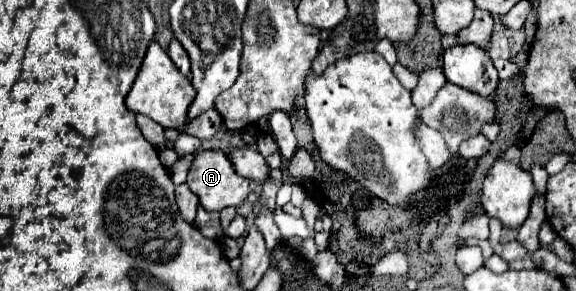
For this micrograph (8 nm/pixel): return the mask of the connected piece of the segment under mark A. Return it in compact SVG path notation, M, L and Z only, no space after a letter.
M200 151L188 171L188 187L198 195L200 205L206 211L222 211L226 207L238 207L248 197L248 179L240 177L224 151Z

